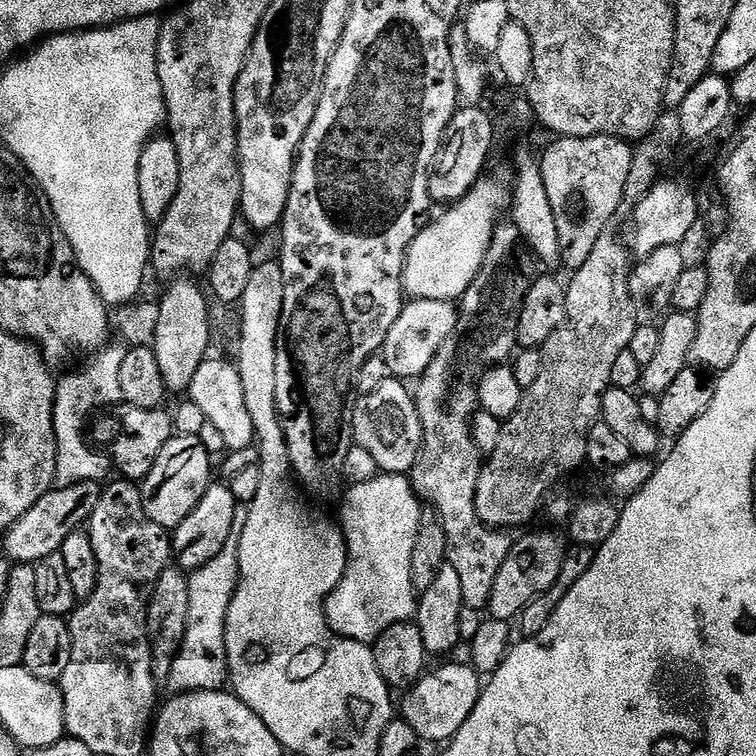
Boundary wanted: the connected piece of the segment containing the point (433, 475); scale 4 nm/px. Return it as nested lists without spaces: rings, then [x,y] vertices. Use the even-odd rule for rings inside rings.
[[[511,222],[497,224],[496,233],[490,242],[490,250],[486,250],[486,258],[482,262],[482,270],[478,270],[474,282],[470,282],[466,294],[459,301],[456,325],[450,338],[442,342],[438,354],[434,354],[430,366],[418,378],[415,385],[417,388],[414,388],[424,444],[410,473],[412,488],[421,501],[428,503],[429,500],[436,507],[434,512],[437,517],[449,516],[449,520],[443,521],[448,539],[447,563],[458,570],[464,607],[468,610],[487,609],[490,594],[494,590],[494,578],[498,578],[498,570],[502,570],[502,562],[506,562],[514,543],[513,537],[508,537],[511,535],[507,531],[490,528],[476,519],[476,491],[482,467],[482,454],[472,437],[472,422],[480,408],[479,385],[488,369],[496,365],[507,365],[517,351],[518,322],[526,294],[532,281],[537,279],[536,268],[538,269],[537,261],[529,252],[527,244],[521,240],[516,225]]]

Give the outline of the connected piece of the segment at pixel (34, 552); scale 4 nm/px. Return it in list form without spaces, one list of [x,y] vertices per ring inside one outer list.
[[[87,480],[81,484],[65,484],[53,487],[51,492],[38,498],[18,522],[8,529],[8,533],[2,537],[4,552],[12,559],[13,565],[30,564],[35,566],[42,558],[50,554],[61,551],[64,543],[83,529],[88,523],[88,519],[94,514],[94,510],[100,501],[101,485],[95,480]]]

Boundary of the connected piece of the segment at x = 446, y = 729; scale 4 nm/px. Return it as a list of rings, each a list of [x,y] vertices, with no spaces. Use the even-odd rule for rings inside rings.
[[[467,663],[446,664],[431,672],[421,676],[417,684],[403,693],[402,719],[414,726],[421,741],[429,740],[432,744],[443,745],[451,742],[458,730],[462,730],[466,718],[470,718],[482,691],[482,676]]]

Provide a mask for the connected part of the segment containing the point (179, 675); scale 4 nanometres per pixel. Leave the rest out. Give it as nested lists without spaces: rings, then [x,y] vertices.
[[[237,503],[234,512],[233,525],[230,528],[230,535],[226,538],[226,546],[222,548],[221,554],[206,562],[205,566],[189,573],[188,585],[190,592],[204,590],[200,584],[212,586],[212,604],[216,610],[216,622],[212,622],[212,642],[208,638],[208,648],[186,648],[186,652],[179,652],[171,667],[166,686],[171,689],[173,695],[200,691],[221,691],[229,681],[228,679],[228,655],[225,646],[225,618],[228,613],[230,602],[236,593],[237,584],[240,581],[240,567],[238,566],[237,548],[241,545],[242,531],[245,530],[246,521],[249,518],[247,503]]]

